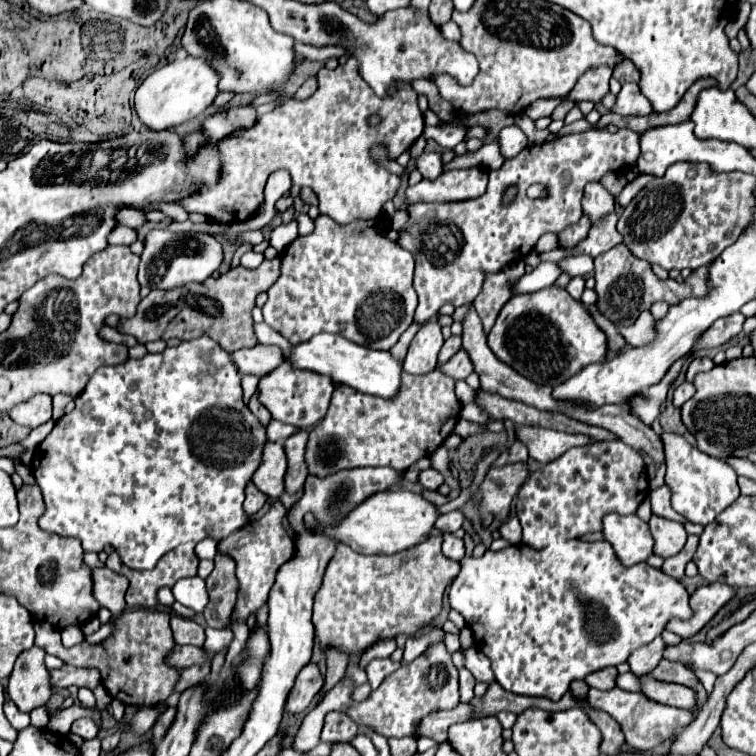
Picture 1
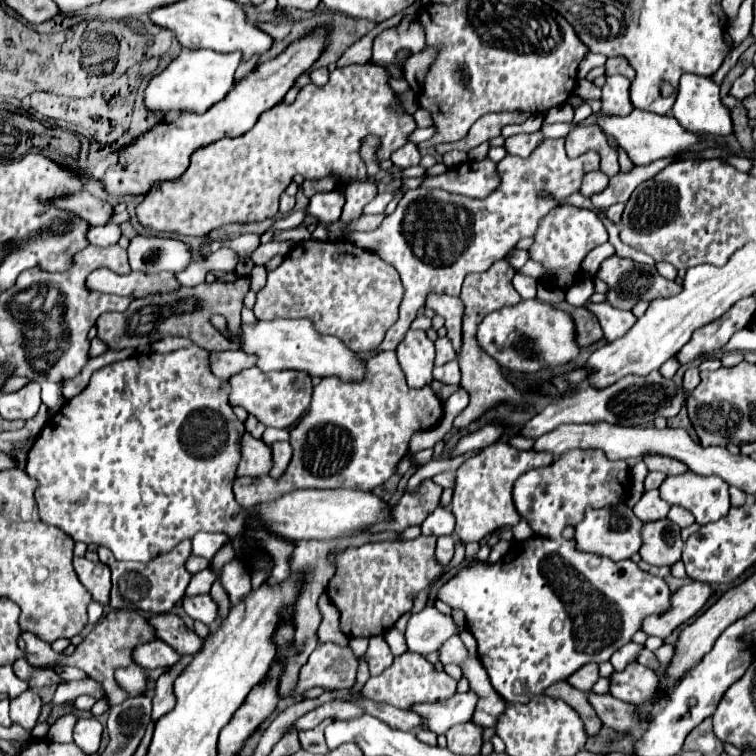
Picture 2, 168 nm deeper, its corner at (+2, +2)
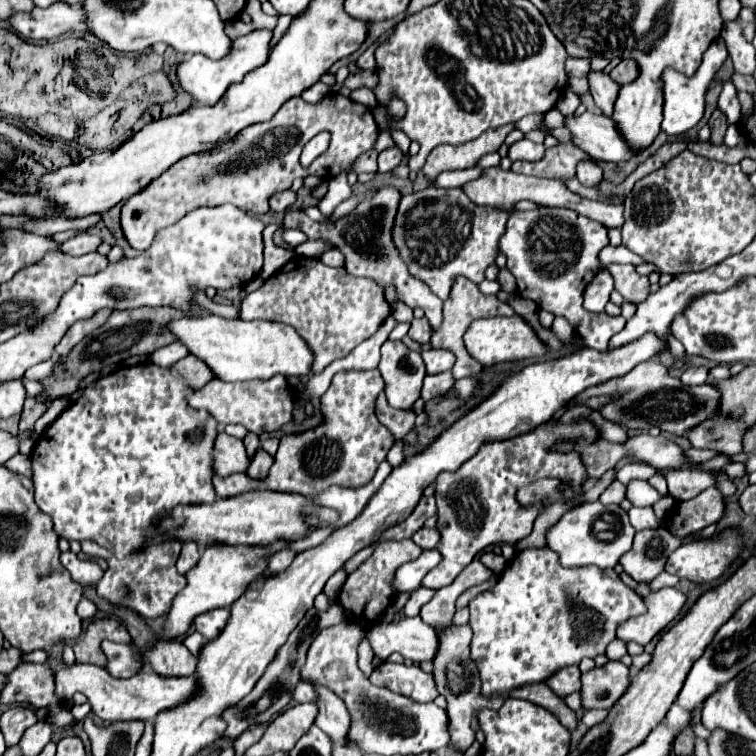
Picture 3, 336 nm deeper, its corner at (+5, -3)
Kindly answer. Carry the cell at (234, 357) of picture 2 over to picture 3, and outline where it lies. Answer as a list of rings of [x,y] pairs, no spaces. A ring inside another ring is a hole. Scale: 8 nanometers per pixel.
[[[194,354],[178,360],[172,368],[176,372],[180,372],[180,376],[184,376],[184,380],[188,382],[188,386],[192,386],[196,390],[202,388],[202,386],[206,386],[210,380],[216,378],[212,374],[212,370],[208,370],[208,364],[206,362],[200,362],[200,358],[196,358]]]

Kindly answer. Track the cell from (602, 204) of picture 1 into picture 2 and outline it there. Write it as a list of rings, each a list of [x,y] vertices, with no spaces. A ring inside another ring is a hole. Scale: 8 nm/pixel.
[[[591,171],[591,173],[587,173],[587,175],[583,177],[581,193],[583,193],[585,197],[591,197],[593,193],[603,191],[603,189],[607,187],[607,183],[609,183],[609,177],[607,177],[605,173],[601,173],[601,171]]]

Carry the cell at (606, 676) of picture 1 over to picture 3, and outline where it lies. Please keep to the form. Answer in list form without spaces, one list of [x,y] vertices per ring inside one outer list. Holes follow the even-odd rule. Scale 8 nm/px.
[[[568,666],[568,670],[560,670],[560,674],[554,674],[548,686],[560,696],[568,696],[580,690],[580,676],[582,672],[578,670],[578,666]]]

